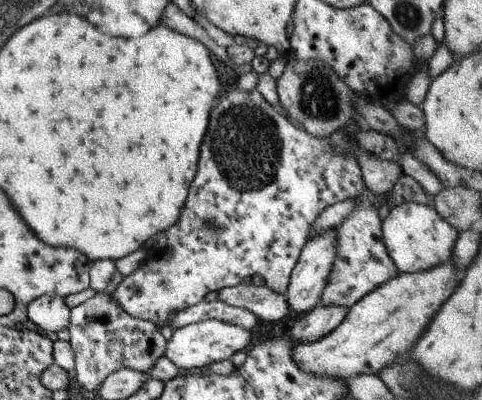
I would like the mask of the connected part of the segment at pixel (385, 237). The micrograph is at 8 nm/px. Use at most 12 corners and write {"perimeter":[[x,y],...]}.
{"perimeter":[[431,206],[391,208],[382,241],[399,273],[447,263],[458,231]]}

